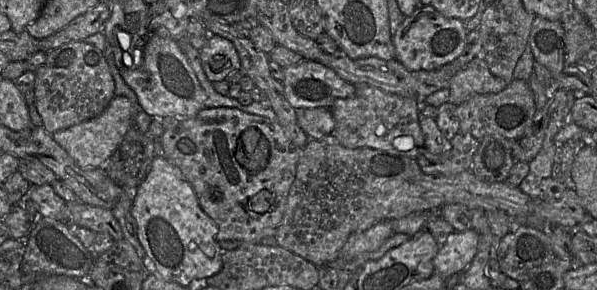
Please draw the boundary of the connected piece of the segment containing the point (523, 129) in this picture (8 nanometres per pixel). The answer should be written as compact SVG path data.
M512 80L501 92L477 95L456 106L460 132L477 140L493 135L518 141L534 128L535 114L534 96L525 80Z

